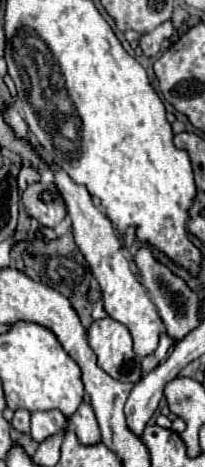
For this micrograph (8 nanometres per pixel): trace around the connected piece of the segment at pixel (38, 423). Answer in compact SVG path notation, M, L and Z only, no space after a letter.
M59 410L31 414L31 436L35 442L43 442L47 440L47 436L67 430L69 430L69 420Z

